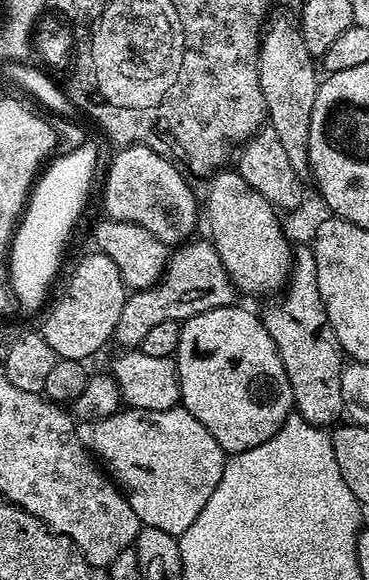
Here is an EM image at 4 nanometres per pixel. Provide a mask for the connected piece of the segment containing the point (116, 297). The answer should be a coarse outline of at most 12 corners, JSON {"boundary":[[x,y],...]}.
{"boundary":[[107,255],[74,267],[39,332],[60,360],[113,341],[127,290]]}

